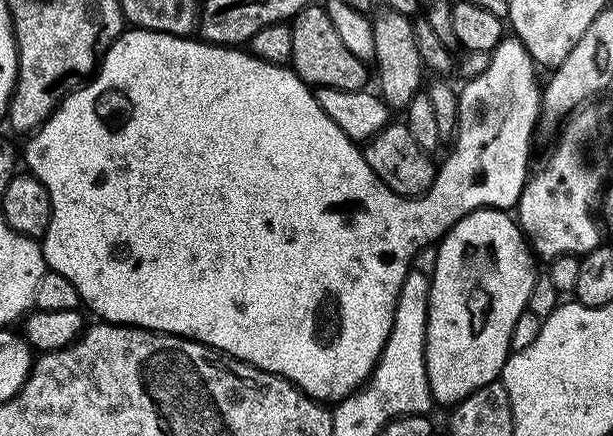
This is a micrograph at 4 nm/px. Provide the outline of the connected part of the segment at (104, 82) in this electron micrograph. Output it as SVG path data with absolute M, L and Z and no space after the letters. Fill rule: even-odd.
M131 27L129 30L123 31L122 35L102 53L100 63L93 75L81 86L75 88L73 92L63 96L62 103L55 108L54 113L27 139L31 139L26 144L26 164L30 167L27 168L29 175L35 176L48 190L48 198L52 206L50 225L48 226L46 235L41 237L40 240L42 253L46 255L46 267L51 272L64 274L64 278L68 278L68 282L72 282L72 286L76 286L79 301L86 303L87 300L87 302L90 303L91 310L98 315L95 317L101 318L103 321L112 324L132 324L136 328L148 328L151 332L167 332L170 336L186 336L188 332L186 327L190 327L191 332L188 332L189 339L197 340L199 344L207 344L210 348L214 348L218 352L225 352L227 356L234 356L238 360L243 360L244 363L260 369L261 372L273 372L275 369L282 370L285 364L290 364L284 369L285 375L301 392L306 392L309 396L313 396L314 399L323 402L337 402L342 400L344 397L349 396L351 392L361 388L362 385L369 380L370 373L374 371L375 366L378 365L378 355L384 350L386 339L392 330L392 322L394 321L394 311L396 310L396 302L400 294L400 286L404 282L406 275L412 270L410 259L412 259L421 248L428 247L430 243L433 245L435 242L441 241L447 230L450 229L457 220L469 214L469 212L474 212L478 208L513 209L515 205L517 205L520 194L524 190L528 173L532 168L532 163L530 164L530 135L534 132L534 124L536 128L536 123L539 121L540 107L542 104L540 80L538 84L538 76L534 73L534 71L536 71L536 65L534 59L527 54L526 47L516 38L503 38L499 41L496 47L494 47L494 51L489 53L487 60L490 61L487 62L486 69L484 69L479 76L472 77L458 92L458 123L452 137L454 149L447 154L446 161L444 161L443 164L439 163L437 165L432 186L427 192L422 193L421 196L398 196L387 184L380 182L380 178L372 170L372 166L368 166L363 149L359 147L355 141L347 138L344 130L340 130L340 126L336 126L336 122L332 122L332 118L328 118L328 114L324 114L324 110L318 105L318 97L312 91L311 85L305 84L305 82L294 73L293 67L264 62L260 58L253 56L249 50L243 50L238 46L208 44L201 38L173 36L167 32L149 32L146 28ZM285 300L295 300L295 302L298 303L298 316L300 319L306 320L306 328L294 328L291 332L286 328L274 328L274 323L278 320L278 316L274 312L281 310L282 303L284 303Z

